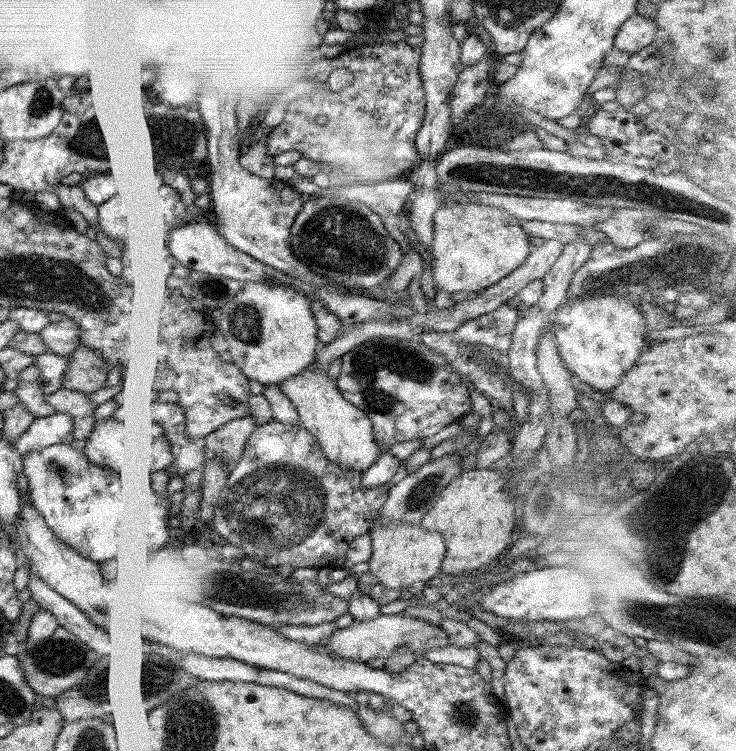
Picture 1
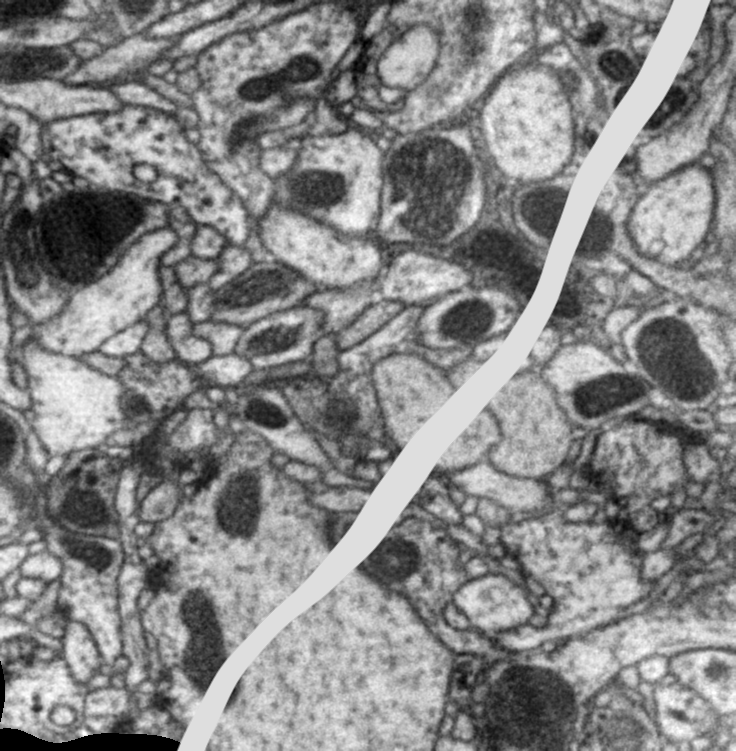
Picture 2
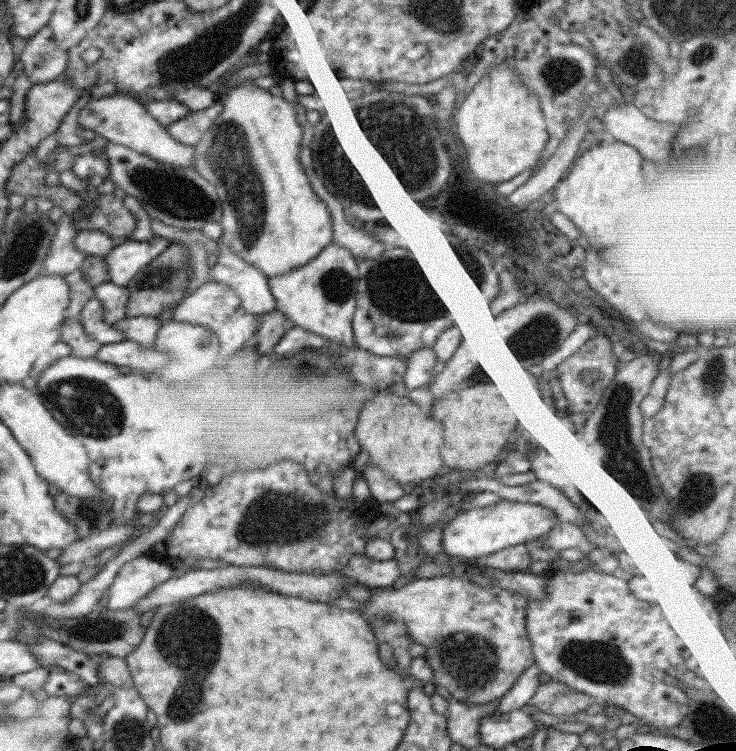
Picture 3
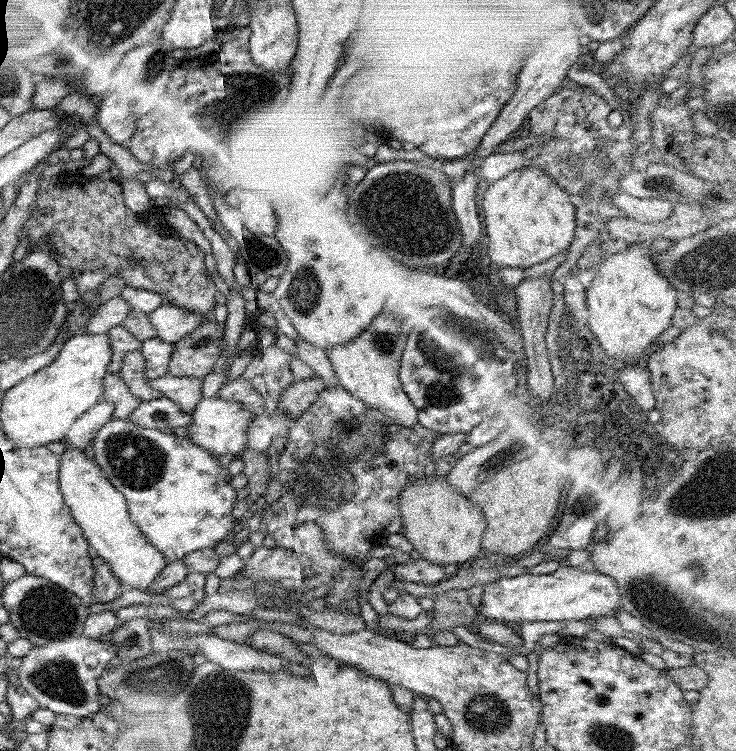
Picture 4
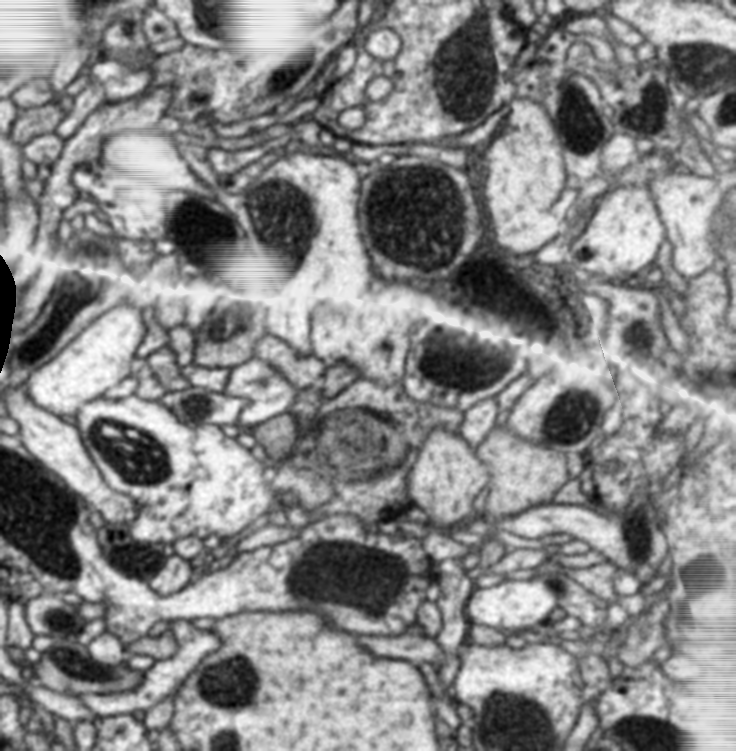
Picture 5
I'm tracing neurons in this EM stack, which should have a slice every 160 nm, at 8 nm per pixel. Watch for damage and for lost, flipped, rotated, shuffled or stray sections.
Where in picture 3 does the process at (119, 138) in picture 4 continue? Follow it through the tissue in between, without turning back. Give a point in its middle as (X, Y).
(44, 62)

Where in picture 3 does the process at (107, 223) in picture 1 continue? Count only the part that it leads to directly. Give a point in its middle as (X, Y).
(191, 130)

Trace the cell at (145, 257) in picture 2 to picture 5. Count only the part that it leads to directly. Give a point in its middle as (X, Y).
(101, 356)

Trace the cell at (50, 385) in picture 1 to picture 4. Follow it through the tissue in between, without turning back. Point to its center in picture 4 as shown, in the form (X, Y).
(158, 354)

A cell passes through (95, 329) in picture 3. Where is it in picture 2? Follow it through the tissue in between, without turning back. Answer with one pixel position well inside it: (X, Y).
(189, 348)

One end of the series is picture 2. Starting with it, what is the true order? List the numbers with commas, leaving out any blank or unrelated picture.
2, 5, 3, 4, 1

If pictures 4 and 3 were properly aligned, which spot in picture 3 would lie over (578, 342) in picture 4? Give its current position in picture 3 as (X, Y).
(557, 259)

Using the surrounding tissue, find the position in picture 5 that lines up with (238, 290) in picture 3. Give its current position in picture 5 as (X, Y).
(286, 349)

